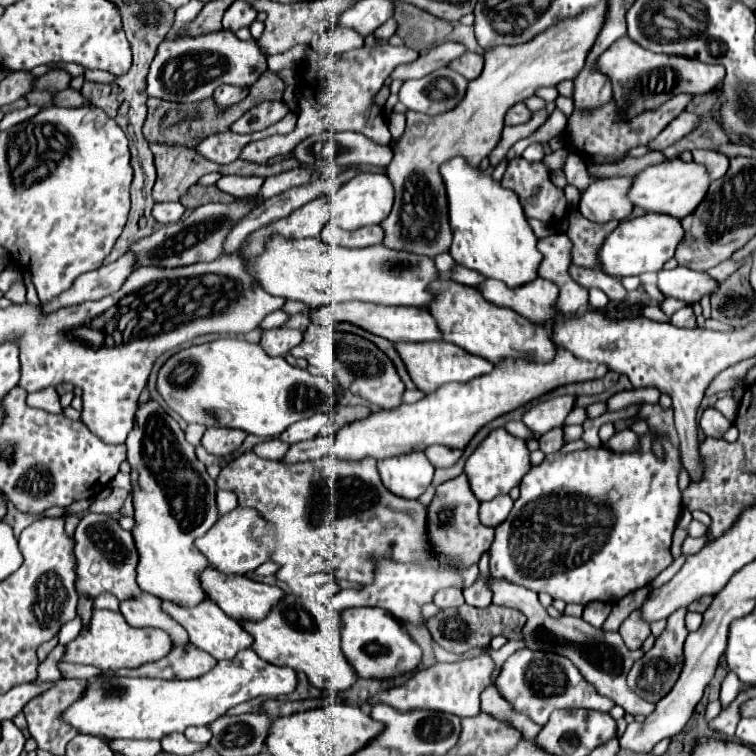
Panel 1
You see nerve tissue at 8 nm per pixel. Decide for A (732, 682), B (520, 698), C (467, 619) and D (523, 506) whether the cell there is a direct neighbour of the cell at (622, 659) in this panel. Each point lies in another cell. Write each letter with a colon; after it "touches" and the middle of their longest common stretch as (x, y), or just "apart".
A: apart
B: touches (578, 671)
C: touches (515, 608)
D: touches (514, 583)

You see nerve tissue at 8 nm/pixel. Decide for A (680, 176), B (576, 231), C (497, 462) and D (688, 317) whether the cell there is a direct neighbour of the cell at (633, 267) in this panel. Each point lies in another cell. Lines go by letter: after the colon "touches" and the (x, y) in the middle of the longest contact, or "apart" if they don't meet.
A: touches (666, 215)
B: touches (602, 243)
C: apart
D: apart

